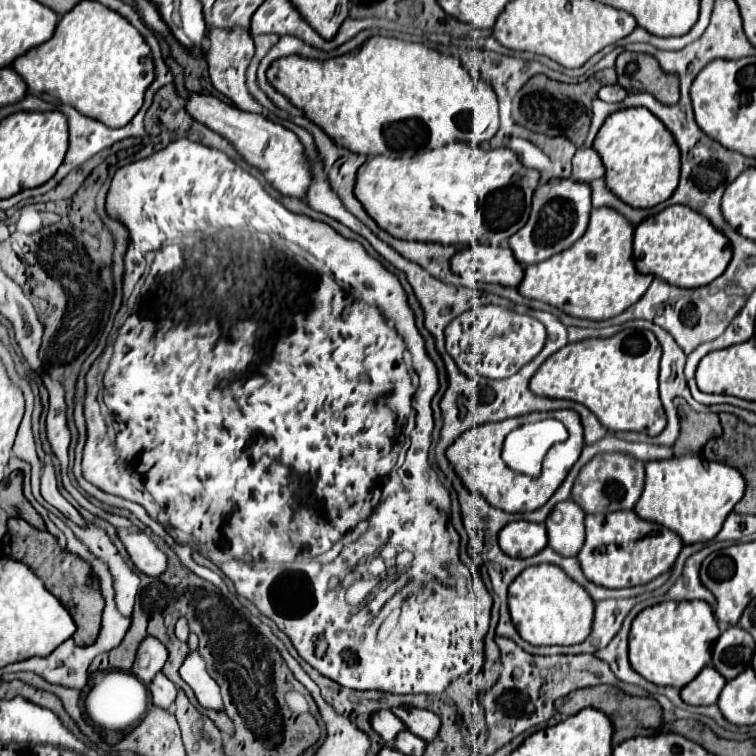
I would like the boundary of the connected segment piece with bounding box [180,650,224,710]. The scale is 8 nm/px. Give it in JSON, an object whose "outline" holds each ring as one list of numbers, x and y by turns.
{"outline":[[192,650,188,654,188,658,184,660,182,668,180,668,180,676,192,686,198,702,206,708,214,708,214,710,222,710,222,702,220,702,220,688,216,686,216,682,212,682,210,674,206,672,204,660,198,656,196,650]]}

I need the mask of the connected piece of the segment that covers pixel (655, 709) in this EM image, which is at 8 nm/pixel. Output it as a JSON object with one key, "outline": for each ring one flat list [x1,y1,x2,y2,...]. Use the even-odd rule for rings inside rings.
{"outline":[[588,686,588,688,580,688,574,690,572,694,560,698,556,704,556,712,564,714,564,716,572,716,582,708,596,708,600,712,604,712,612,726,614,726,614,734,612,734,612,746,618,746,620,742,634,738,634,736,654,736,656,732,660,732,662,728,662,710,658,706,656,700,652,698,634,698,624,694,622,690,614,688,614,686]]}

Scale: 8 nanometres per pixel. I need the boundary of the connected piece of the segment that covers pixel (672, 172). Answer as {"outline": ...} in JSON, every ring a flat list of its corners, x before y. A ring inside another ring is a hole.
{"outline":[[624,108,618,110,614,114,610,114,602,128,598,130,592,148,598,152,606,174,606,186,608,190,618,196,624,204,632,206,632,208,652,208,664,200,668,200,672,196,672,192,676,190,676,182,680,180,680,150,672,138,672,134,668,134,668,130,664,130,664,124,658,122,658,118,652,116,652,112,644,110,644,108]]}

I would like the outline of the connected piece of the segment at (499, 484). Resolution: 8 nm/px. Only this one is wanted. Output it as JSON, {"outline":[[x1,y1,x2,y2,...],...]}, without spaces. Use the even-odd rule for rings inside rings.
{"outline":[[574,410,530,412,530,414,524,414,524,416,518,416,518,418,508,418,508,420,502,420,502,422,488,422,488,424,480,424,480,426,470,428,462,436,458,436,452,446,448,446,446,458,452,464,454,472,464,480,464,484,472,492,480,494,494,508,500,508,504,512,532,512,532,510,538,510,540,506,544,506,548,502,548,498,556,492,560,482,564,482,568,470,572,468,572,464,580,456,582,444,584,444,582,424,580,424,580,416],[544,418,560,420,568,428,568,440,550,448,548,456,544,458,542,474,538,478,528,478,524,474,508,470,508,466,504,466,504,462,500,458,500,446,504,442,504,434,508,434,516,426,522,426,524,422,538,422,538,420,544,420]]}

